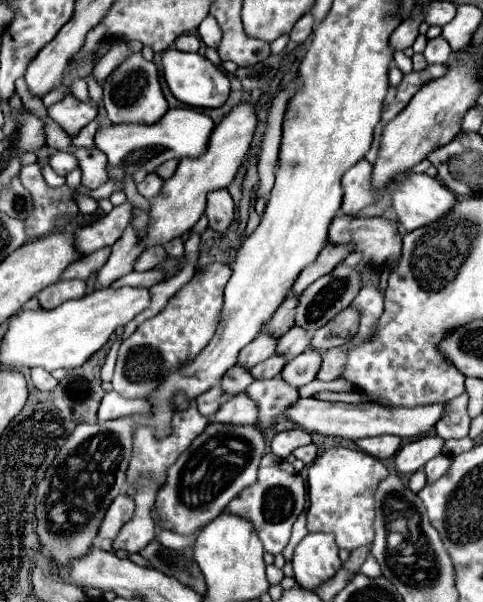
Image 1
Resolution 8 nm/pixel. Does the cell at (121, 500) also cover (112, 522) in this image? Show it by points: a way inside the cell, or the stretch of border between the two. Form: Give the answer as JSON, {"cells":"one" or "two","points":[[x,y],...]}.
{"cells":"one","points":[[115,511]]}

